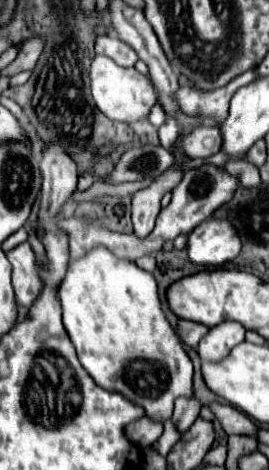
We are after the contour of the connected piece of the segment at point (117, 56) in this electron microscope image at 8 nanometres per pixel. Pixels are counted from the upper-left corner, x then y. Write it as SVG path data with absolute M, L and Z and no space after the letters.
M111 35L97 37L97 41L95 41L95 53L97 55L107 55L107 57L115 59L115 63L119 63L121 67L133 67L135 61L139 59L137 53L133 51L133 47L129 47L121 39L113 39Z

